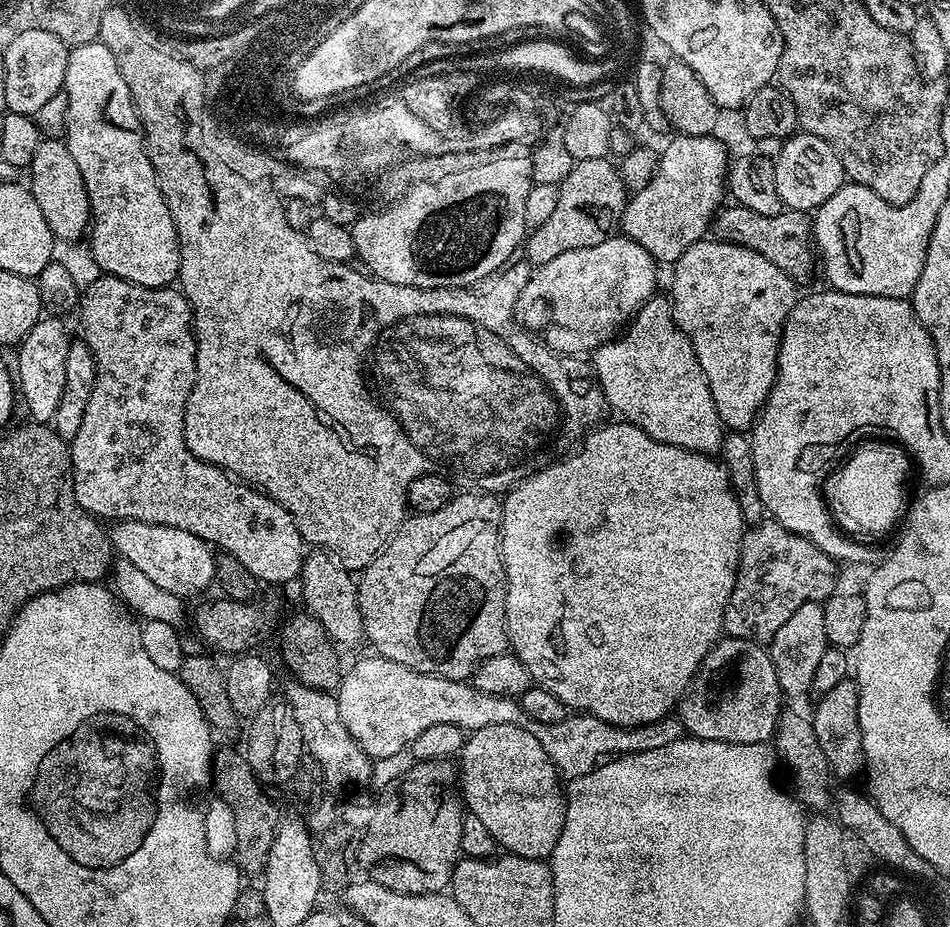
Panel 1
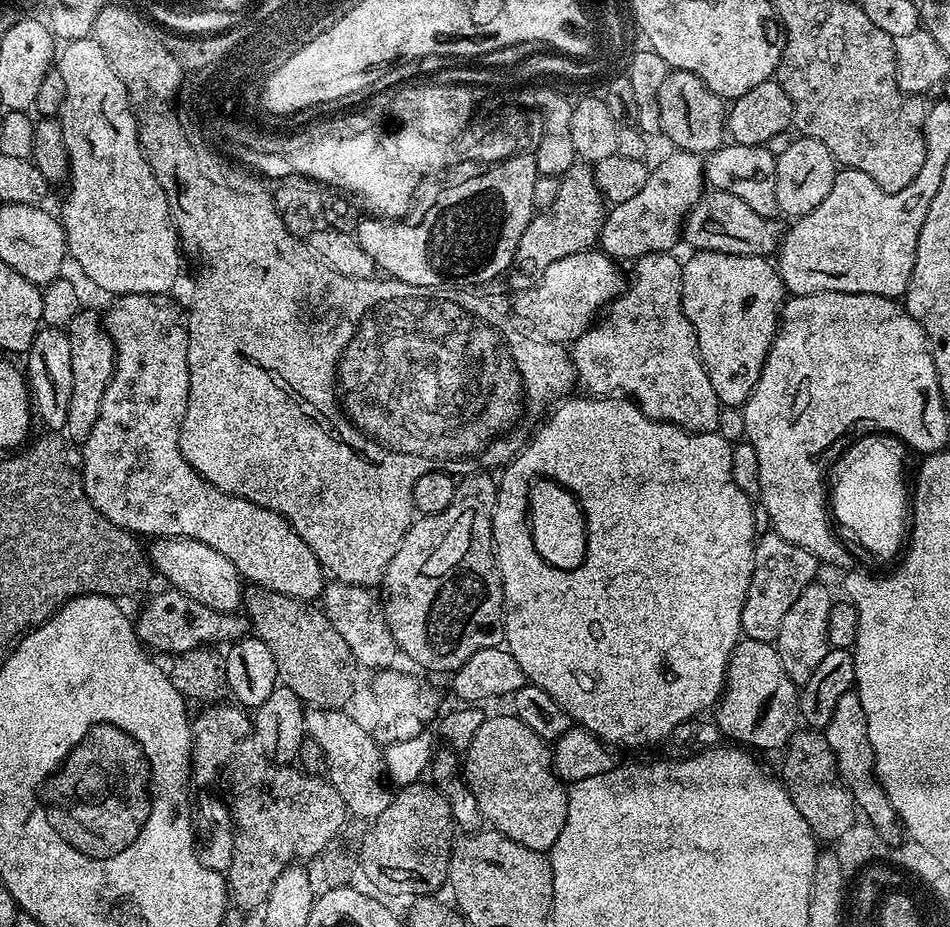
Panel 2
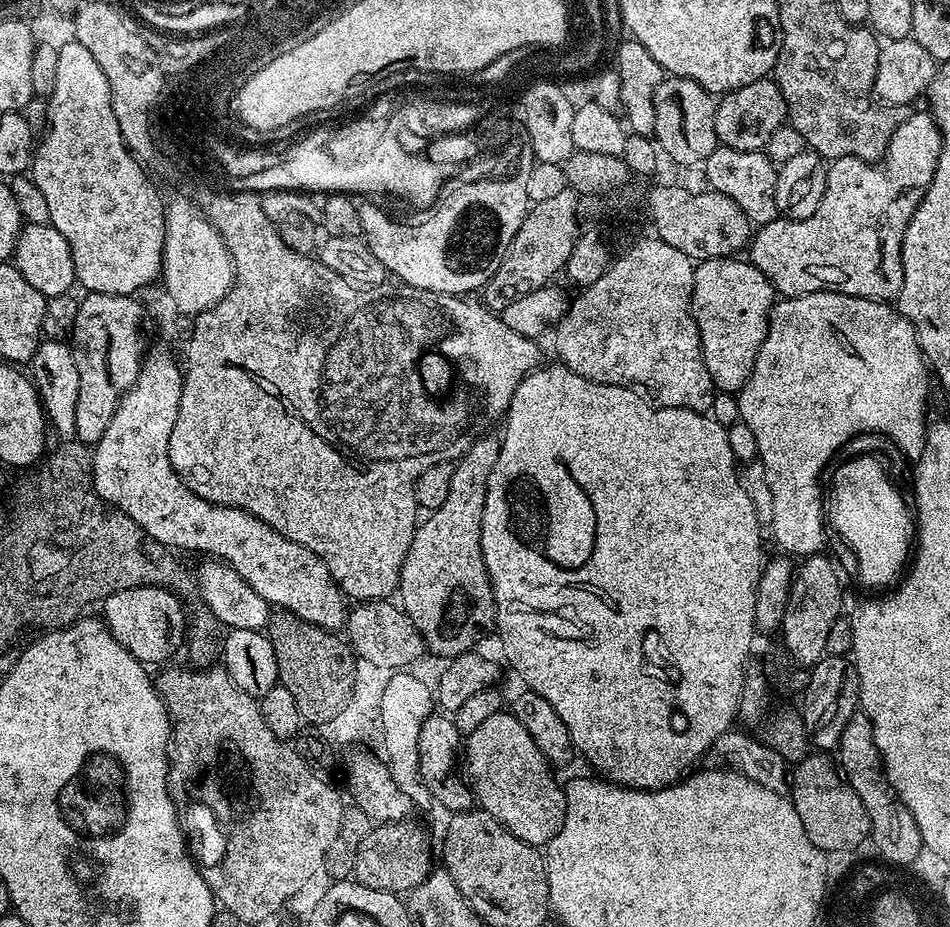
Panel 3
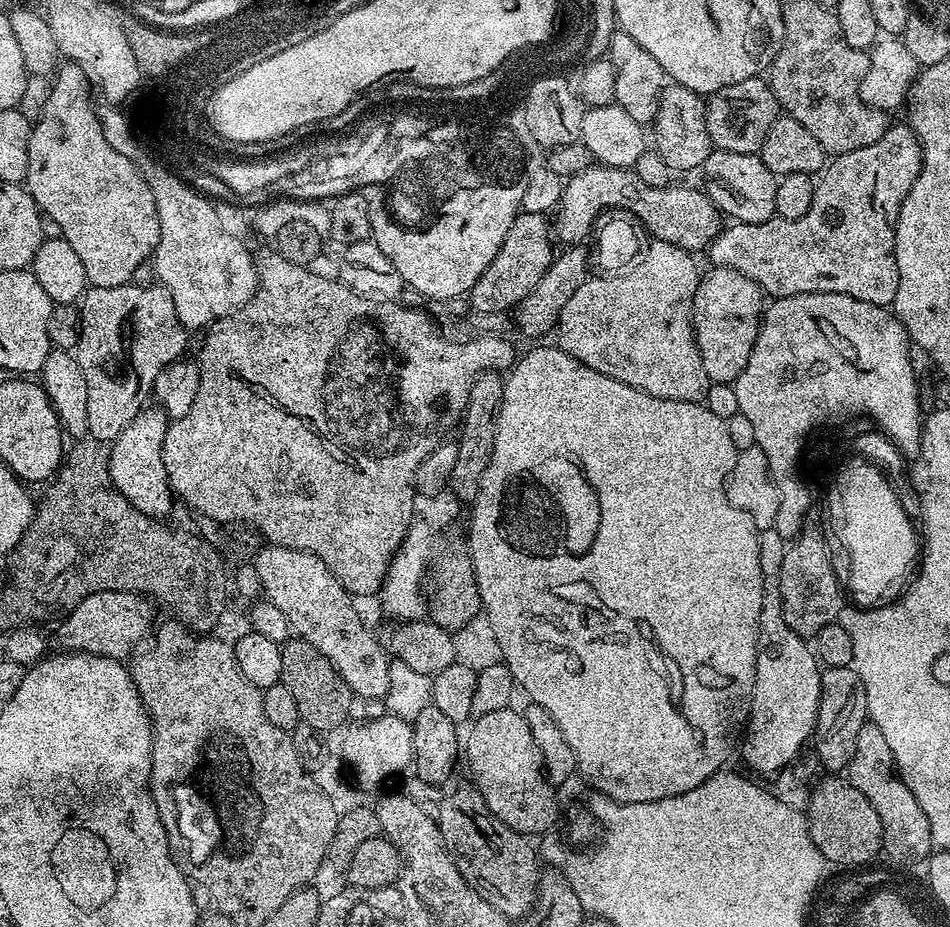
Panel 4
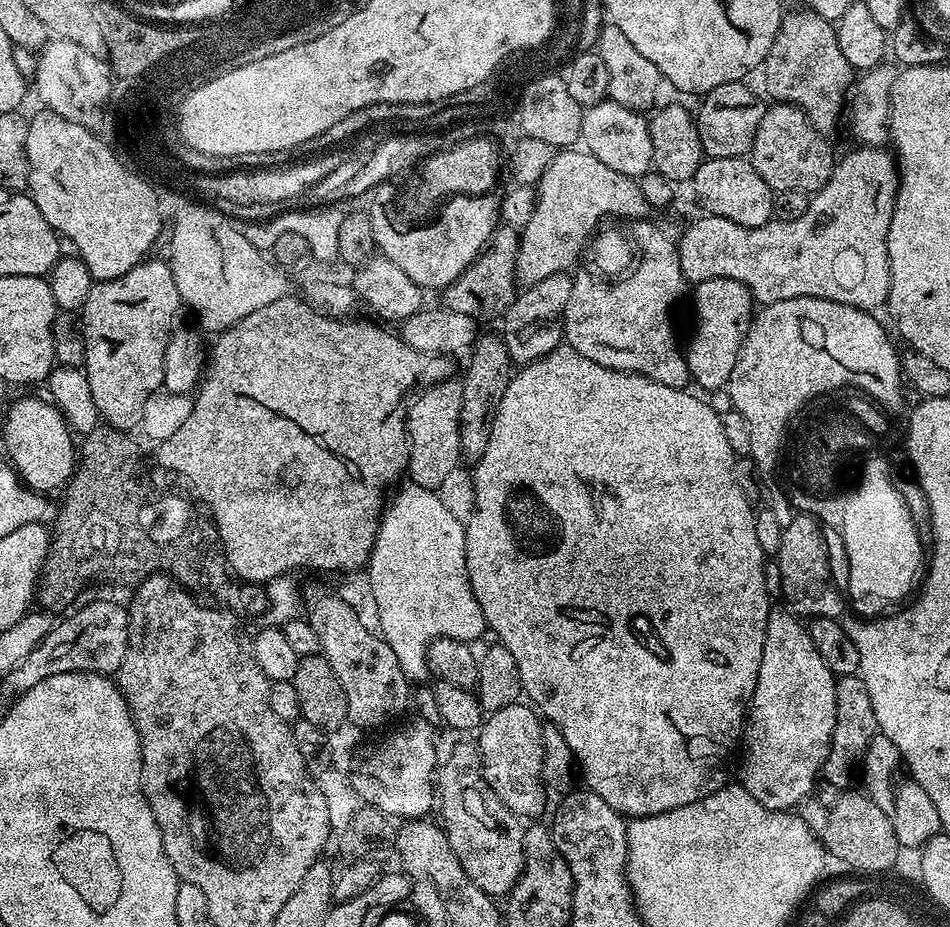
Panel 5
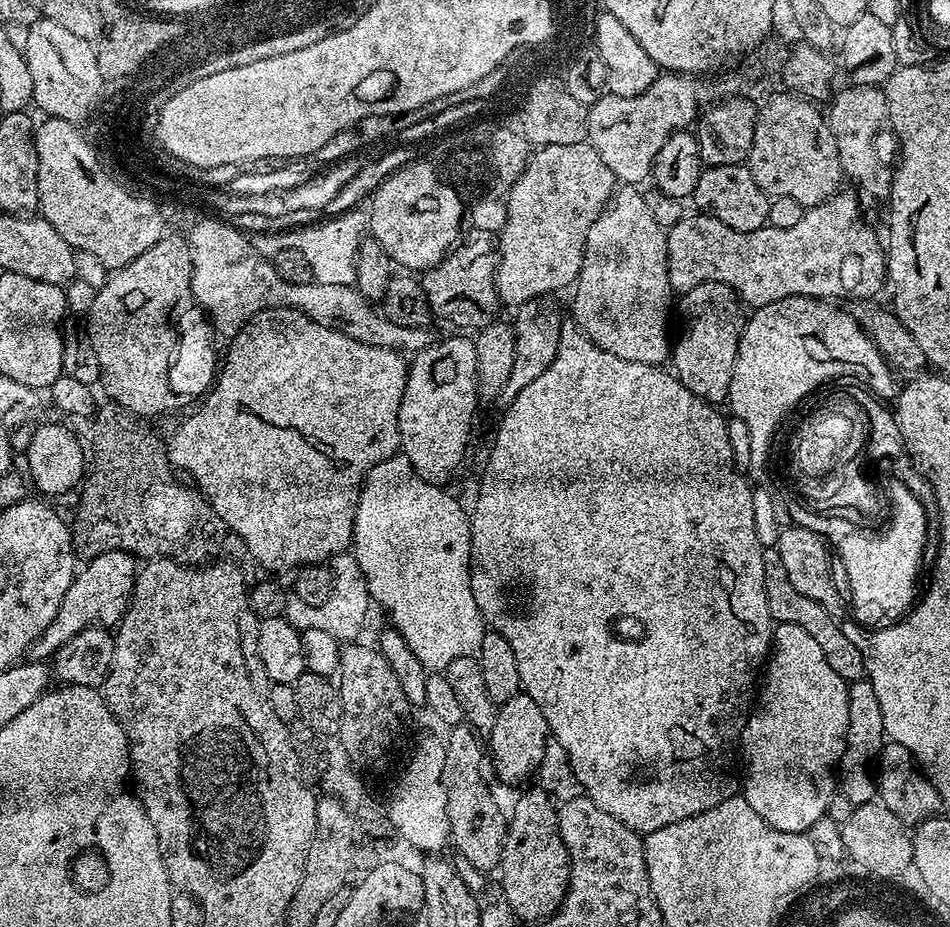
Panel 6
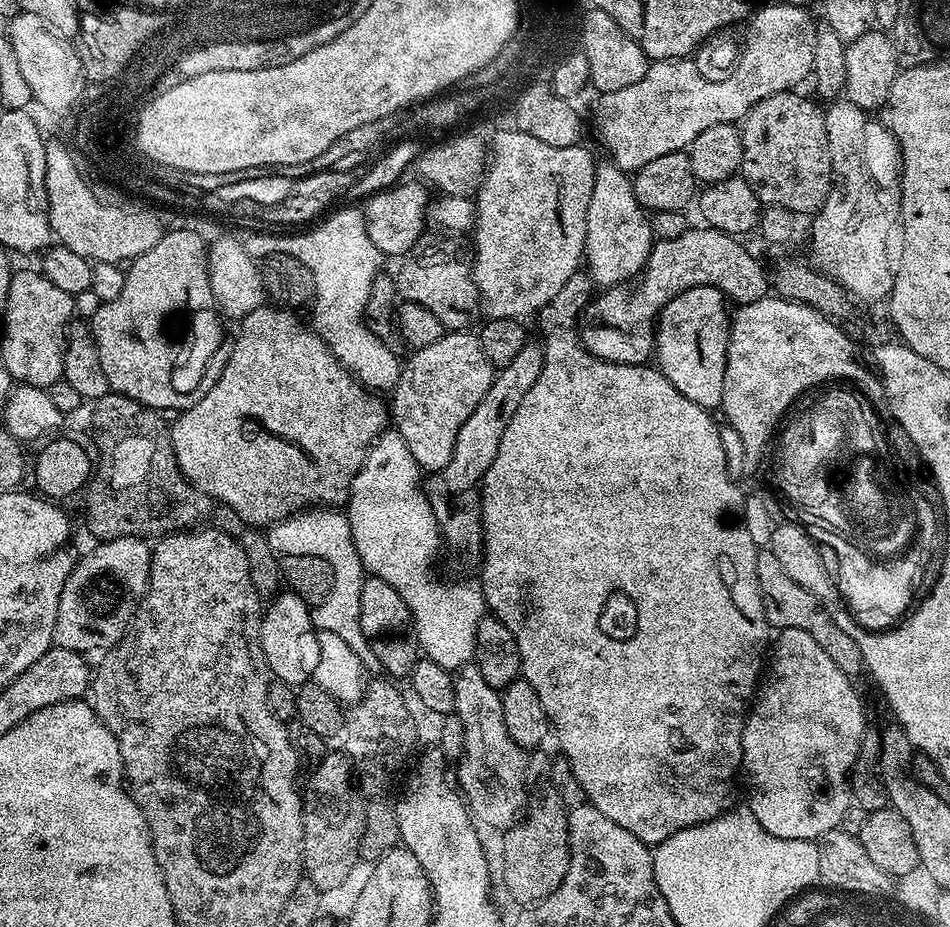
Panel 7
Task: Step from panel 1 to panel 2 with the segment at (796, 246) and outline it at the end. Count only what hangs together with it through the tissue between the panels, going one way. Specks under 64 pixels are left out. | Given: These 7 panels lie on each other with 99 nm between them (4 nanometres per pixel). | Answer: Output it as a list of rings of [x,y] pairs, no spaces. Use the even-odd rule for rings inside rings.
[[[712,190],[701,196],[689,210],[688,217],[684,219],[682,240],[685,245],[689,244],[689,249],[697,252],[768,258],[779,249],[782,239],[782,227],[780,228],[778,221],[779,219],[750,210],[750,206],[746,206],[746,202],[741,202],[739,198],[734,198],[734,194]]]

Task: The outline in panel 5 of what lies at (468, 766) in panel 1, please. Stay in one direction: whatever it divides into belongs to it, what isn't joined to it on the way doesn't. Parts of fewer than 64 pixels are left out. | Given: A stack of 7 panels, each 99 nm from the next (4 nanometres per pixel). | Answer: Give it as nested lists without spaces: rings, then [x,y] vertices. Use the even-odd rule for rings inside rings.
[[[524,702],[502,706],[502,710],[487,713],[478,729],[480,761],[484,777],[494,794],[513,814],[521,818],[536,818],[544,808],[544,724],[535,707]],[[525,704],[525,705],[524,705]],[[528,707],[528,708],[527,708]]]

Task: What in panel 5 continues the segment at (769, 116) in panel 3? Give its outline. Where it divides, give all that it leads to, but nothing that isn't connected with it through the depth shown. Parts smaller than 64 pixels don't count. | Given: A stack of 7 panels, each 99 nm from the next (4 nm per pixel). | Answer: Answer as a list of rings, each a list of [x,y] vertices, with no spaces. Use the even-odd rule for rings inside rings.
[[[737,82],[723,84],[714,90],[703,93],[700,109],[695,109],[698,138],[704,147],[704,156],[708,158],[730,158],[731,156],[748,156],[752,150],[754,134],[758,134],[758,122],[762,122],[766,101],[752,88],[747,88],[747,83]]]

